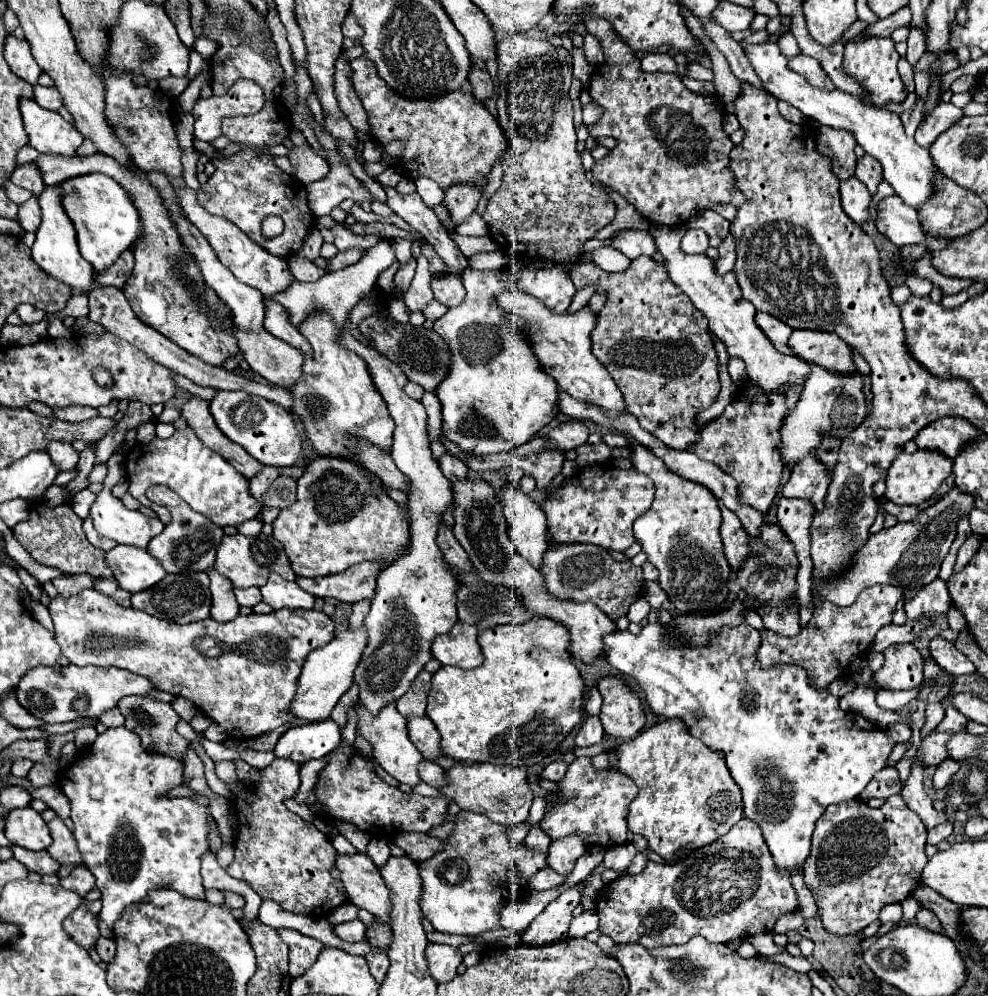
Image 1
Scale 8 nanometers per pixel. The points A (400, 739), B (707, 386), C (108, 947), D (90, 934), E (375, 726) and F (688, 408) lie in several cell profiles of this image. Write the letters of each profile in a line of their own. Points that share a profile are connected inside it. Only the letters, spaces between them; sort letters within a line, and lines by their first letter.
A E
B F
C
D

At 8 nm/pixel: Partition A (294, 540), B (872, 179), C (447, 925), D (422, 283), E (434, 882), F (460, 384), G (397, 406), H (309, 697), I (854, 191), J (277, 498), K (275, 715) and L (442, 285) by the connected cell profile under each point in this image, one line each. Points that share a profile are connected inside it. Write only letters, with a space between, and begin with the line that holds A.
A
B
C E
D
F
G
H
I
J
K
L

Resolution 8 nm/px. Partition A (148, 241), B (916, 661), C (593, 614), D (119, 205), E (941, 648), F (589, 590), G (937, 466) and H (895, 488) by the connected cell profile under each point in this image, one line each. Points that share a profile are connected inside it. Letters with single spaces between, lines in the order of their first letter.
A
B
C
D
E
F
G H

